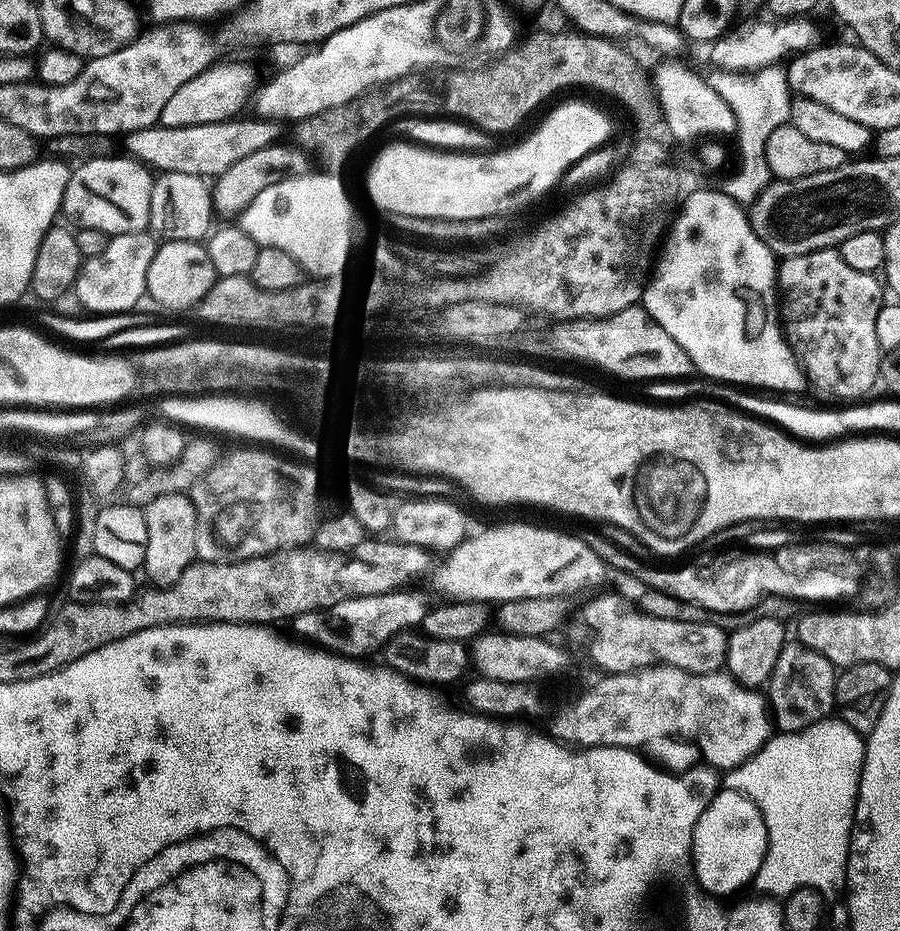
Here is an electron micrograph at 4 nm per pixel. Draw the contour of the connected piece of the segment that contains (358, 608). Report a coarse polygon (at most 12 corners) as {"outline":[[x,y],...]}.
{"outline":[[408,590],[359,596],[292,617],[307,641],[367,657],[423,625]]}

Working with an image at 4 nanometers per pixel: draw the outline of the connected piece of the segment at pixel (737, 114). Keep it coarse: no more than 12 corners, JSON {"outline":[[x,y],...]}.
{"outline":[[779,63],[707,77],[736,119],[740,173],[722,191],[751,205],[773,179],[766,138],[789,123]]}

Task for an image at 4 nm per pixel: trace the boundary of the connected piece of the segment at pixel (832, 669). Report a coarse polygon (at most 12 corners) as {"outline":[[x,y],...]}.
{"outline":[[786,643],[766,683],[775,727],[797,732],[836,708],[836,665]]}

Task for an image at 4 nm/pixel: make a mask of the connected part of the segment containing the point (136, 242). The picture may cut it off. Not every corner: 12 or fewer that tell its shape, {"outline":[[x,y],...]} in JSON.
{"outline":[[111,237],[81,263],[74,296],[100,314],[145,299],[157,237]]}

